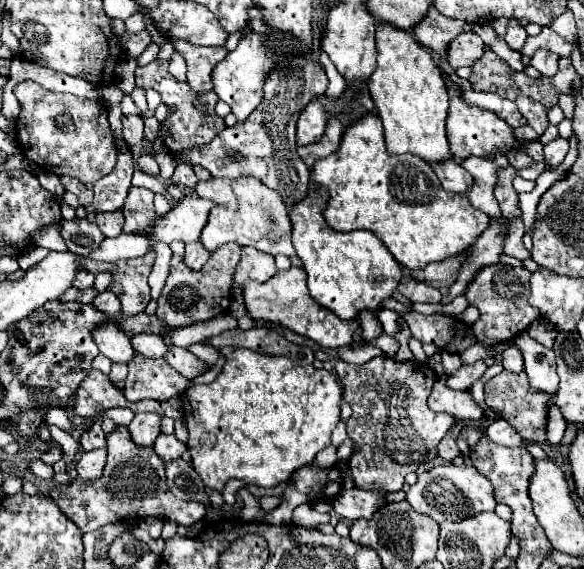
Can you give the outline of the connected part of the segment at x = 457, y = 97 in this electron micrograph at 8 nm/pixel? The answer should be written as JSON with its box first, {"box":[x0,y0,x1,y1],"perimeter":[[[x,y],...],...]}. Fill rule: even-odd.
{"box":[442,74,544,162],"perimeter":[[[442,74],[444,82],[448,86],[448,94],[450,94],[450,112],[448,112],[448,136],[450,136],[450,144],[454,148],[454,158],[468,158],[468,156],[484,156],[490,154],[492,150],[500,148],[502,154],[506,154],[508,150],[524,150],[528,152],[536,162],[544,162],[544,150],[540,142],[528,142],[528,146],[524,146],[522,142],[518,142],[512,134],[512,128],[498,118],[494,112],[484,110],[480,106],[468,104],[462,98],[462,90],[458,88],[458,84],[454,84],[452,80],[448,80],[448,74]]]}

